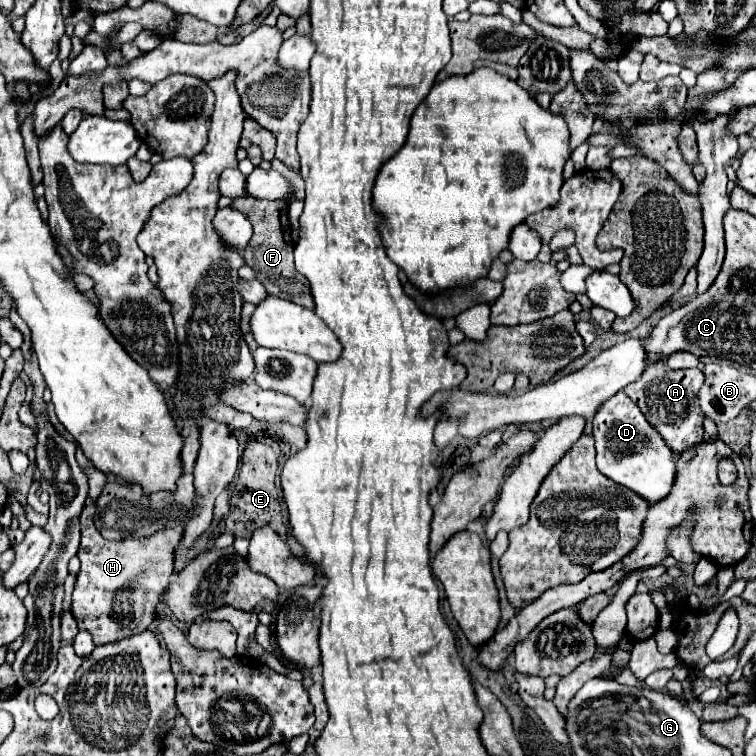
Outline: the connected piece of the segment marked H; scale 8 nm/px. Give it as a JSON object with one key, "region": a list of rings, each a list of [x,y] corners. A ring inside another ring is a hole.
{"region":[[[89,498],[81,514],[81,544],[77,552],[81,570],[73,590],[71,614],[75,616],[79,630],[87,630],[99,646],[139,634],[155,620],[163,588],[167,588],[173,574],[175,550],[183,538],[183,526],[163,528],[149,538],[111,542],[95,528],[95,512],[95,502]]]}

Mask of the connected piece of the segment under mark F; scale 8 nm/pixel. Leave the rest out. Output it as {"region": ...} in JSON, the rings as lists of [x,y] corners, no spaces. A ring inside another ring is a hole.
{"region":[[[241,197],[241,200],[233,200],[231,208],[239,208],[245,216],[249,216],[253,224],[253,238],[243,252],[245,264],[255,270],[255,278],[267,288],[269,294],[275,294],[283,300],[297,302],[305,308],[313,310],[313,298],[309,292],[309,284],[305,284],[305,278],[295,270],[293,266],[293,242],[291,242],[291,226],[288,220],[288,206],[291,200],[260,200],[251,197]]]}

